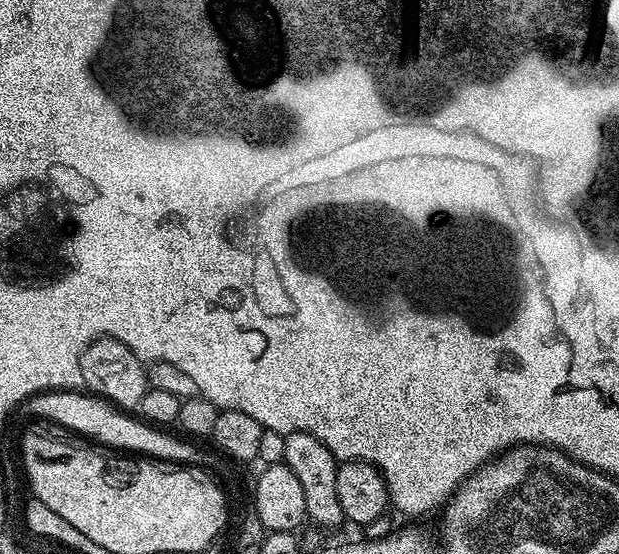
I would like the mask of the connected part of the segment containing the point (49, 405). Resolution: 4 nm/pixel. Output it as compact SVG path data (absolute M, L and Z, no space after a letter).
M49 390L46 394L35 394L27 399L25 409L39 422L52 422L59 431L69 436L69 441L78 446L84 445L91 438L127 438L131 442L131 456L143 456L143 446L179 446L182 437L167 434L166 429L156 428L117 406L106 402L104 398L96 398L90 392L79 390Z

